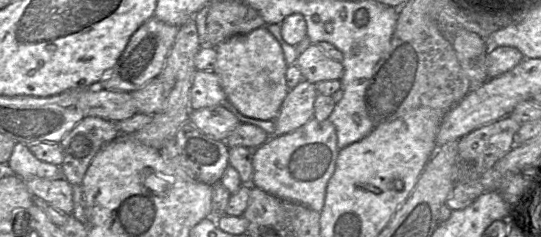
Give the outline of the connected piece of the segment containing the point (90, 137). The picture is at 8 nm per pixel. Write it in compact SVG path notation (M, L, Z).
M84 117L60 142L63 162L61 176L71 185L81 185L86 171L96 154L120 135L116 123L99 117Z

